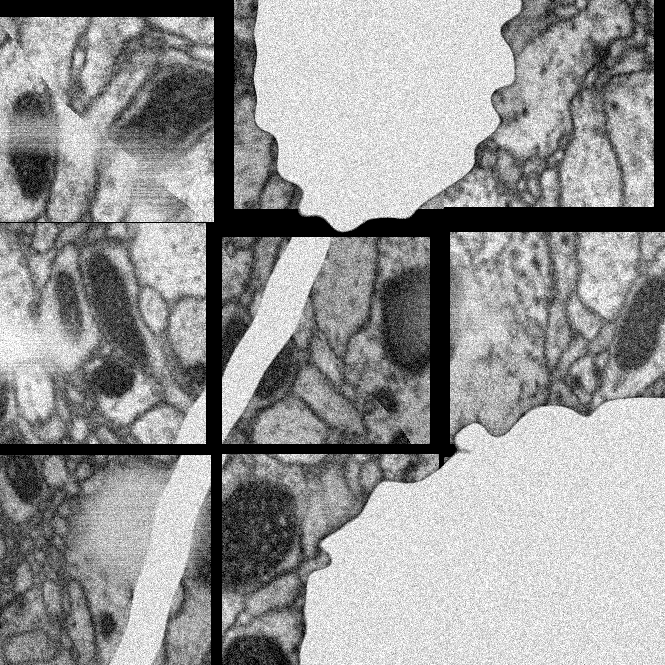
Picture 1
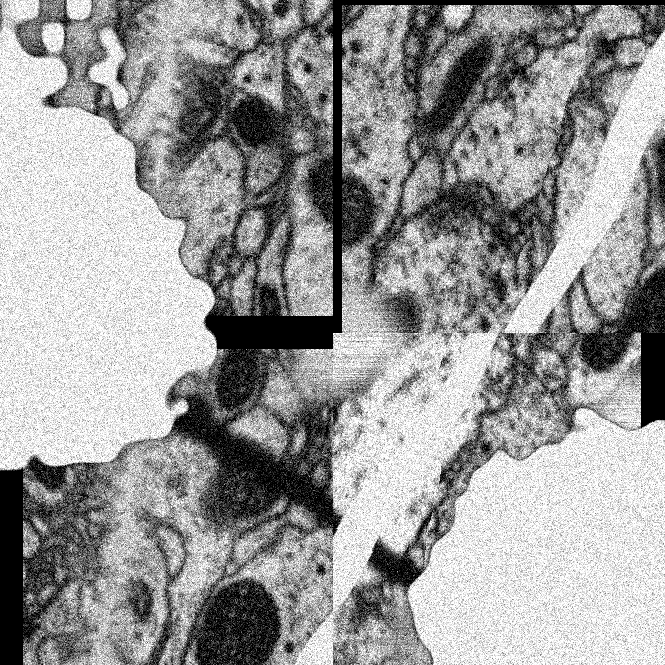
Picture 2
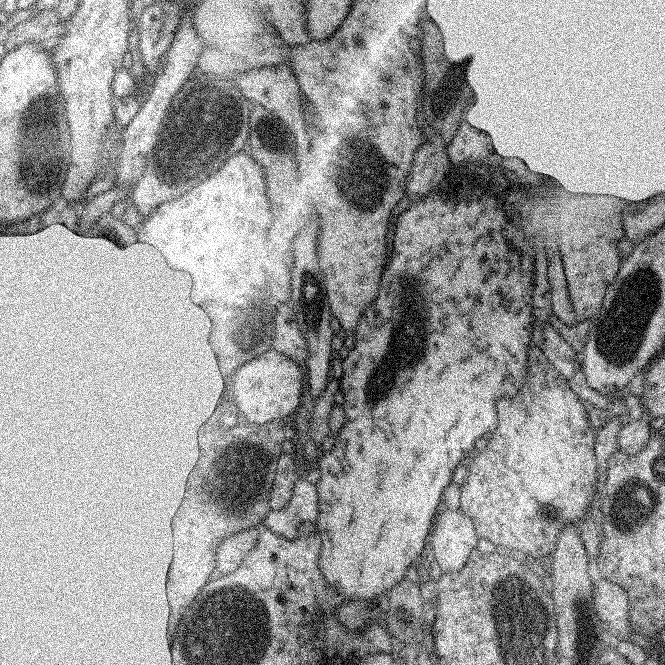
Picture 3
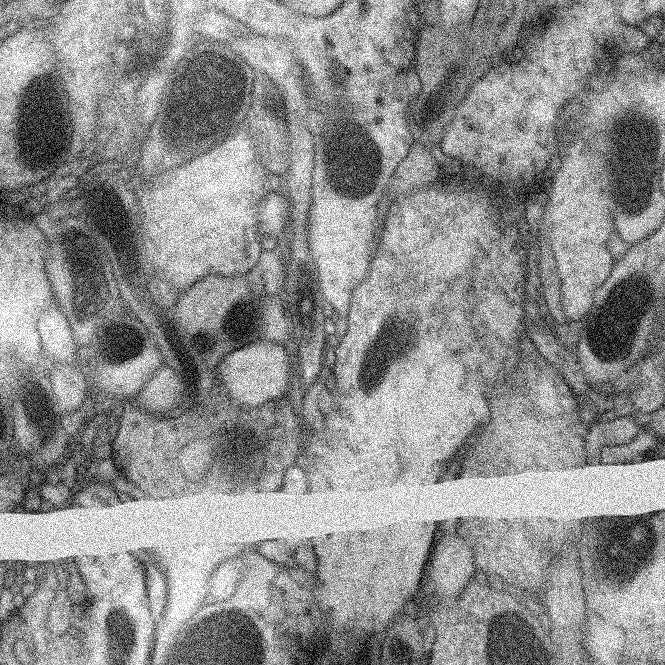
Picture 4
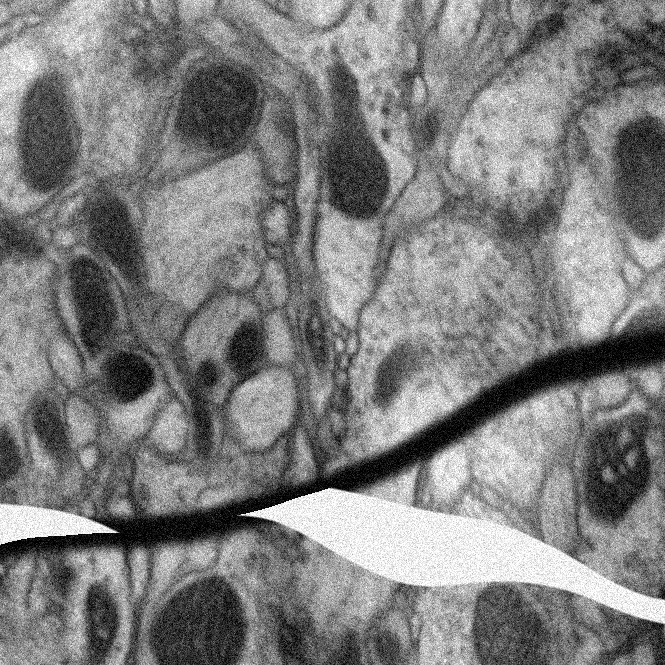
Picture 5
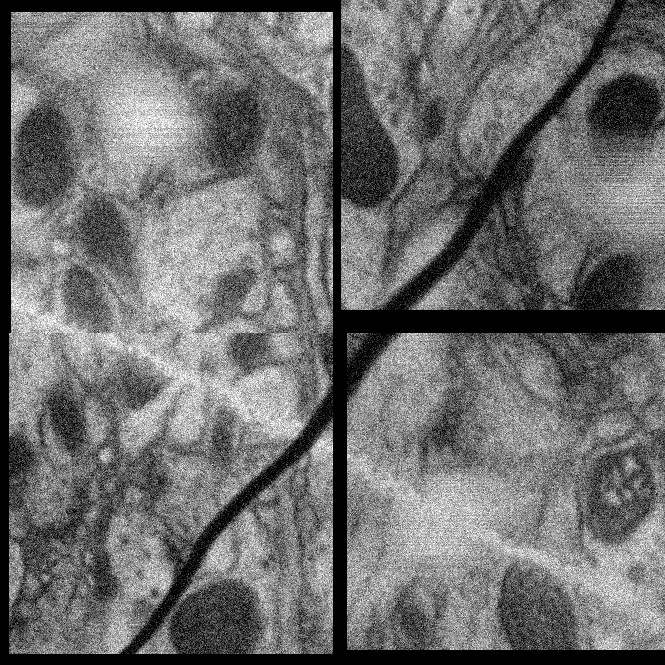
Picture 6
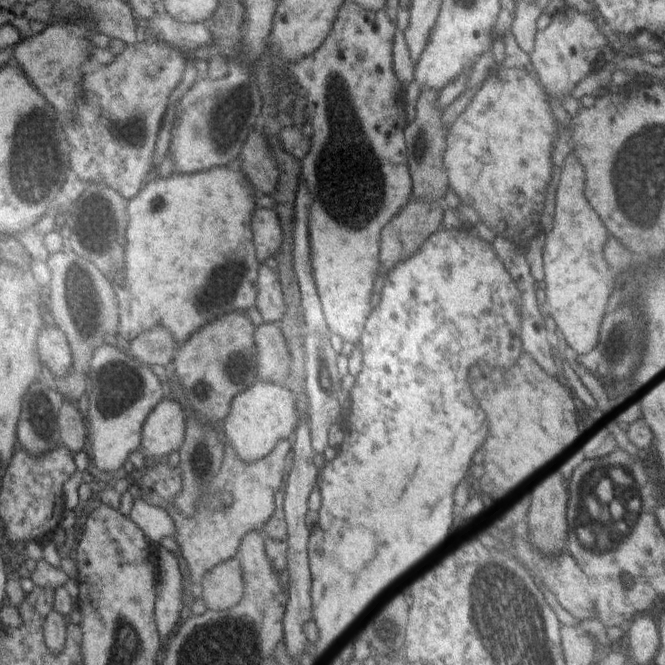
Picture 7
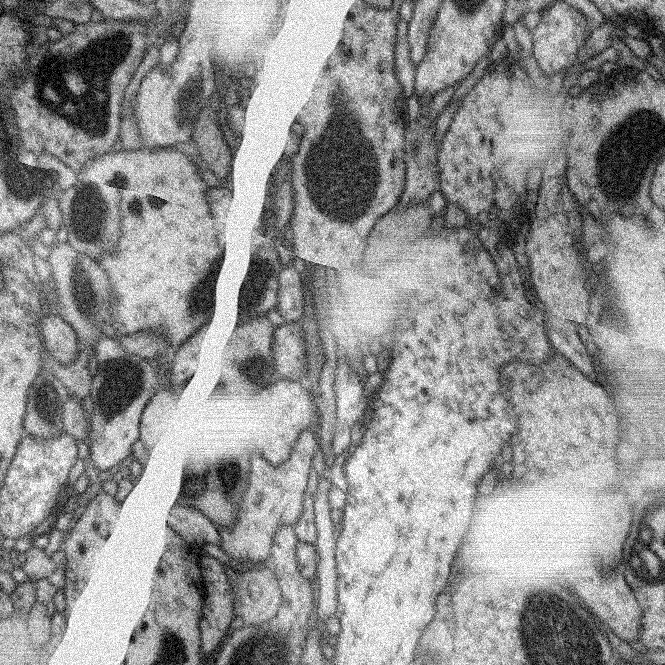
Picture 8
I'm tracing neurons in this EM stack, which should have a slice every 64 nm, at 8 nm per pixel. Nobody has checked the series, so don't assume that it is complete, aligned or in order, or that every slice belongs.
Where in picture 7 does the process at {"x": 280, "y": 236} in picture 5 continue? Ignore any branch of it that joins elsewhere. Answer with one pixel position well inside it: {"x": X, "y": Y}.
{"x": 267, "y": 230}

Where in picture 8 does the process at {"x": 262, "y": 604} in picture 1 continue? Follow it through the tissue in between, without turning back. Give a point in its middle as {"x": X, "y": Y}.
{"x": 259, "y": 594}

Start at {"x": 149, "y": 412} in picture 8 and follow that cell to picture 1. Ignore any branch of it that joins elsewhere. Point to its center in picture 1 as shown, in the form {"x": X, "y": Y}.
{"x": 162, "y": 428}

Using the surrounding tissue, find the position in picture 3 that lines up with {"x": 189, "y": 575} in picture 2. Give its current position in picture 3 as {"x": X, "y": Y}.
{"x": 175, "y": 576}

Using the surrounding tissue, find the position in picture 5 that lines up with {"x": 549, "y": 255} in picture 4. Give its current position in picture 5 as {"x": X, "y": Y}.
{"x": 565, "y": 285}

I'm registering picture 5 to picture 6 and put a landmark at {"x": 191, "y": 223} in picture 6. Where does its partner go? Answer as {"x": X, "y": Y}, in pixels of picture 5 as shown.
{"x": 188, "y": 203}

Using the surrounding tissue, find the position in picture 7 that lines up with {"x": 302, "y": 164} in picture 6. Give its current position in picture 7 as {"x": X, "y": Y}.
{"x": 294, "y": 155}

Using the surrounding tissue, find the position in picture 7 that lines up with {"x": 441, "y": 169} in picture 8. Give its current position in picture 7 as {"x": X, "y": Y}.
{"x": 444, "y": 174}

